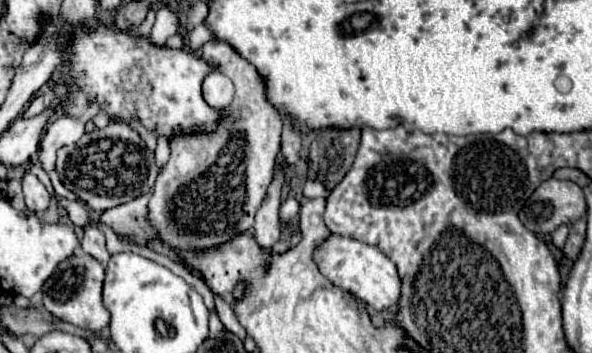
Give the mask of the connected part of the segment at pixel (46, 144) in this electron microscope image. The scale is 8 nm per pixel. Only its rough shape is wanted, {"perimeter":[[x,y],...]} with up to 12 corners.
{"perimeter":[[95,103],[77,119],[59,116],[41,140],[41,166],[59,196],[79,200],[57,172],[55,156],[79,140],[101,111]]}

